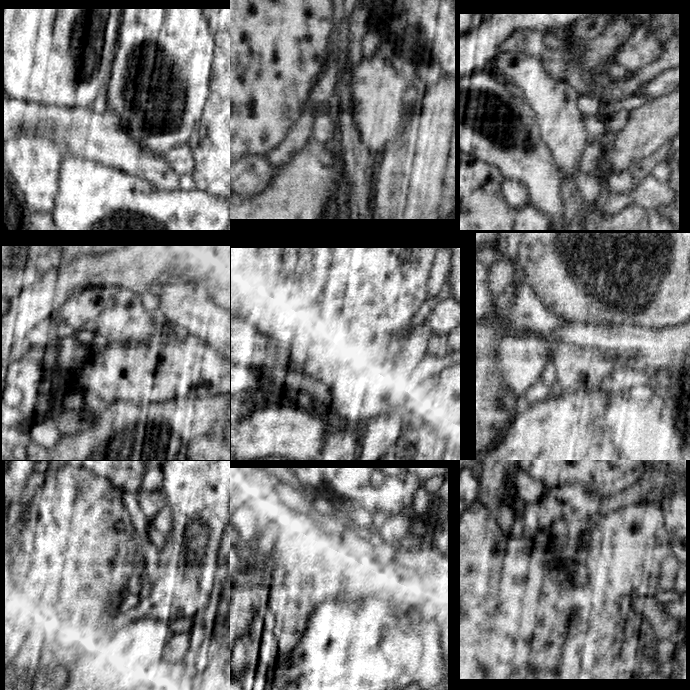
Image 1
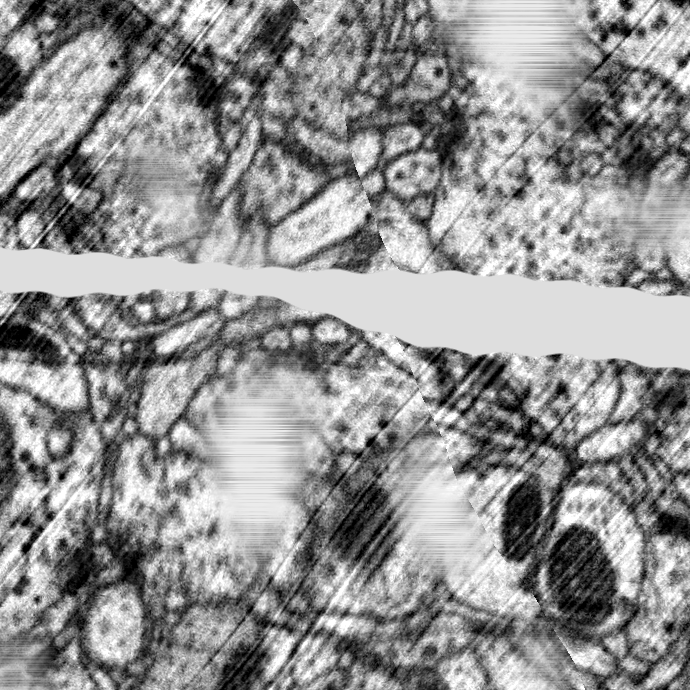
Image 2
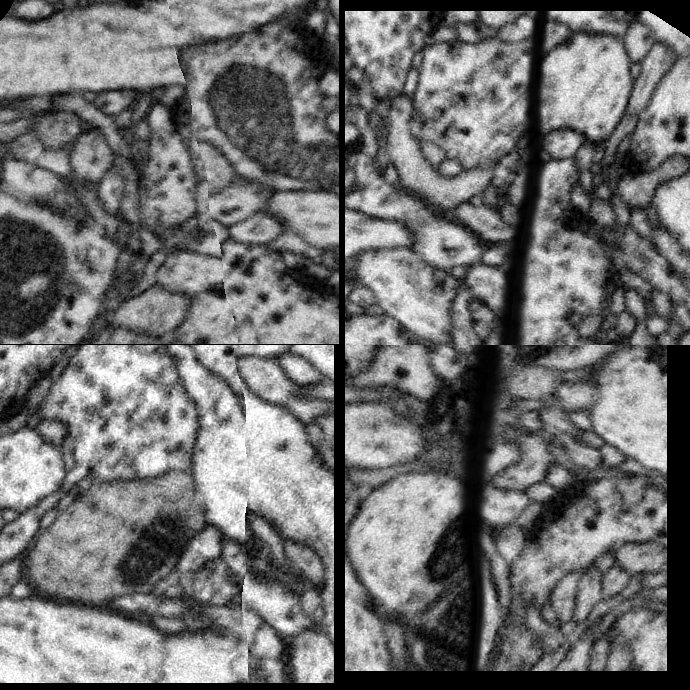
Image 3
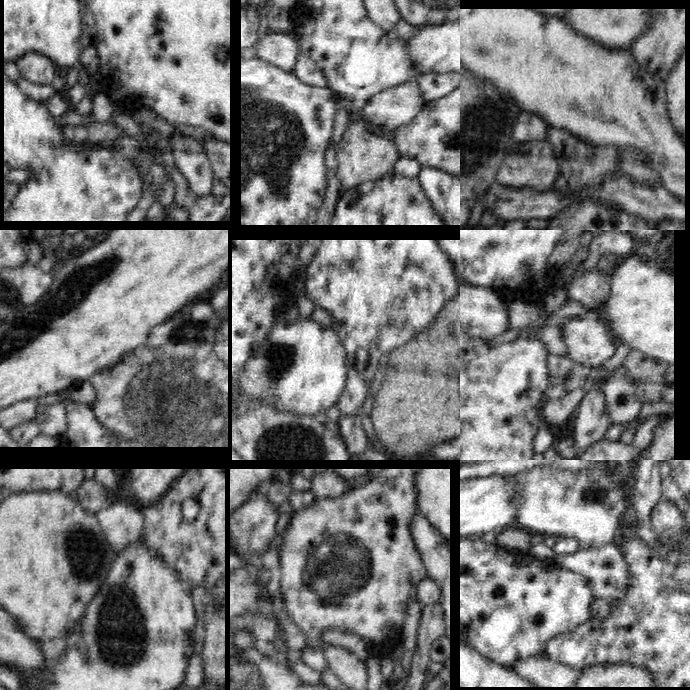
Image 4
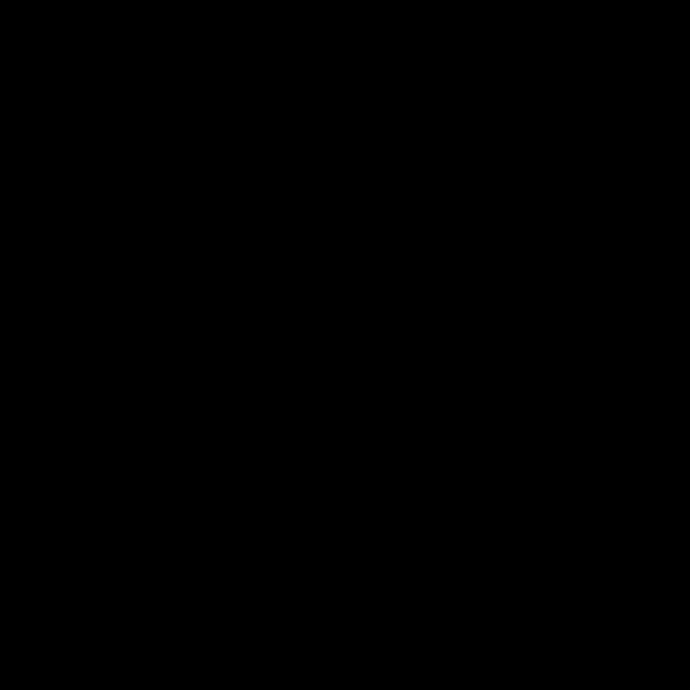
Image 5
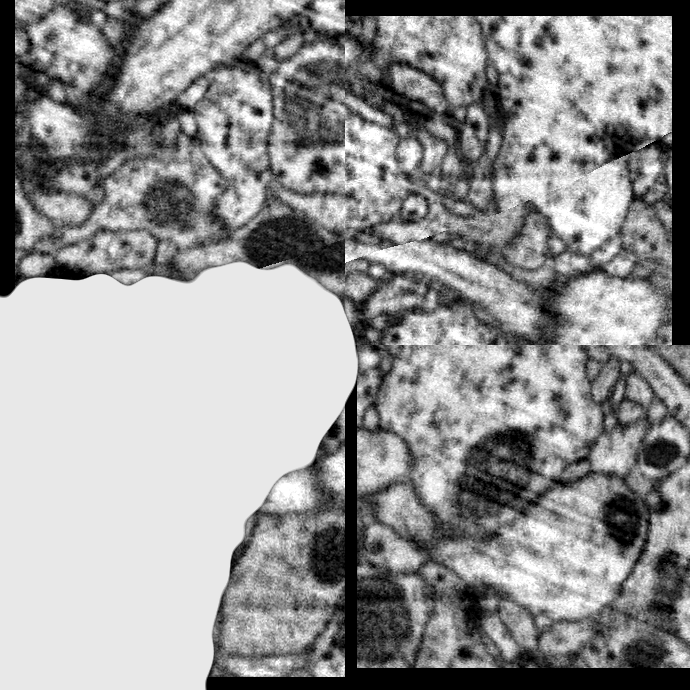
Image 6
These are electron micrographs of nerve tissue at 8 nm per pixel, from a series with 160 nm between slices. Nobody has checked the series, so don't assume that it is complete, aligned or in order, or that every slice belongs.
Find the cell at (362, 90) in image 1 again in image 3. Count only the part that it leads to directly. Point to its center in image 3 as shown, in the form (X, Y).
(22, 468)

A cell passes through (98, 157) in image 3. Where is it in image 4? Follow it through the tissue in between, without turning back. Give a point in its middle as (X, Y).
(280, 49)

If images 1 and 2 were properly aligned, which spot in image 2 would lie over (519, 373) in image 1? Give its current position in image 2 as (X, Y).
(250, 662)

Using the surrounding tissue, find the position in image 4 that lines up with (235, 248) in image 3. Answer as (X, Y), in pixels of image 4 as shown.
(450, 83)

